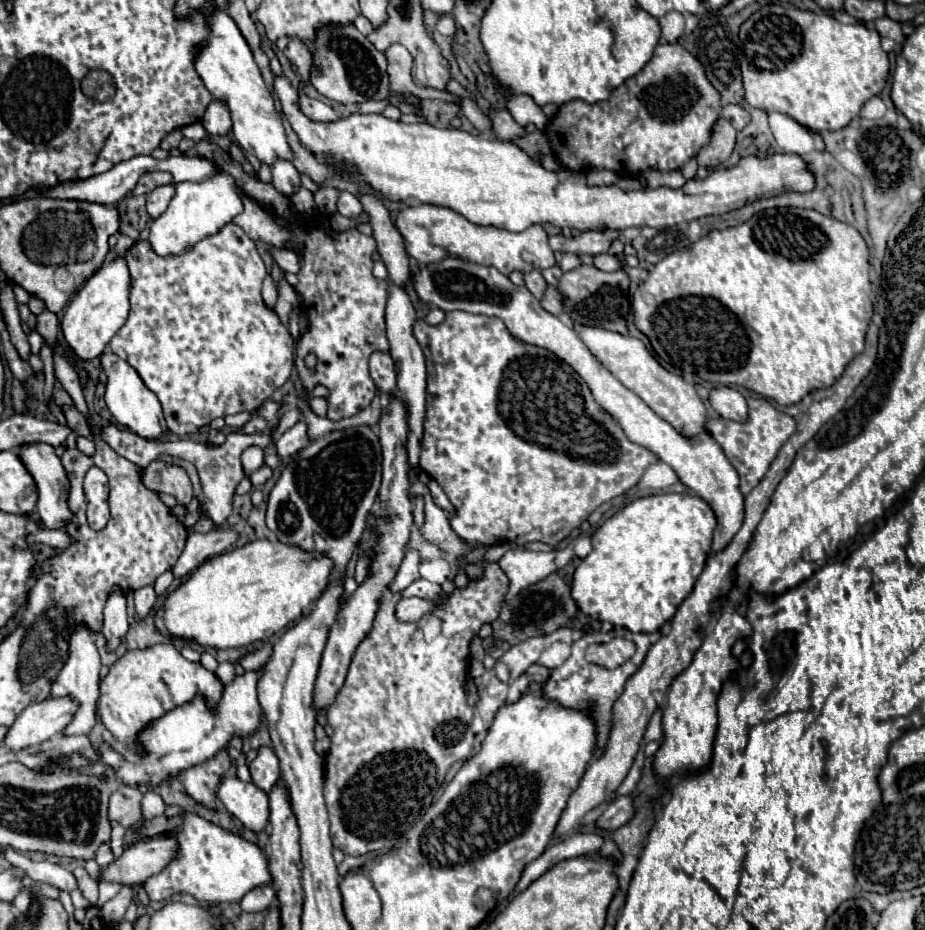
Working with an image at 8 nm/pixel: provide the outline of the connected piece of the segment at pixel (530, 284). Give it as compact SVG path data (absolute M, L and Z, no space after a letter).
M531 271L531 273L525 273L523 277L525 277L525 285L527 285L527 289L539 299L539 297L543 295L545 287L547 287L545 279L541 277L541 273L539 273L539 271Z

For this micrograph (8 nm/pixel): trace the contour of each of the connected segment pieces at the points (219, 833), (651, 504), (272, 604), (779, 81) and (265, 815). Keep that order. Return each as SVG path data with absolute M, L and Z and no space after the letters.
M183 811L181 823L169 835L179 843L179 851L159 875L143 883L151 901L167 901L177 893L187 893L199 903L239 903L249 889L271 881L267 859L257 845L223 831L195 813Z
M663 493L635 499L591 537L593 551L573 575L575 603L585 615L633 633L657 631L691 595L705 567L715 527L715 513L697 495Z
M257 539L233 551L211 557L201 567L197 567L187 581L183 581L173 593L167 595L163 609L155 615L155 625L163 633L165 623L165 631L171 637L189 639L203 647L243 647L269 639L289 623L303 617L303 613L309 609L309 603L315 603L315 599L323 595L323 587L327 587L329 577L331 559L327 559L327 555L315 555L315 551L303 551L301 547L291 547L289 543Z
M765 5L761 7L757 13L753 13L743 25L741 25L741 31L739 31L739 39L743 43L743 51L745 51L745 57L741 57L739 60L740 70L743 73L743 87L745 87L745 99L751 107L757 107L757 109L763 109L763 111L777 111L777 113L785 113L789 117L793 117L795 121L799 121L801 125L805 125L807 129L811 131L827 131L827 129L843 129L849 125L851 119L859 117L863 105L881 93L881 89L885 87L887 83L887 77L889 77L889 57L887 53L881 49L881 37L877 31L869 31L866 25L863 23L841 23L825 13L817 15L817 13L811 13L811 11L801 11L793 5Z
M225 777L217 787L217 799L247 829L263 831L269 821L269 797L253 783L237 777Z

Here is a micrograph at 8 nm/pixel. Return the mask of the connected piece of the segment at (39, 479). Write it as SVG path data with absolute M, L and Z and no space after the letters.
M23 443L23 447L17 449L19 459L23 459L23 465L27 471L33 475L39 491L39 503L37 503L37 513L43 519L43 525L47 529L57 529L63 527L71 519L71 511L67 507L67 495L69 495L69 481L65 475L65 469L61 465L61 459L55 455L55 449L47 443Z

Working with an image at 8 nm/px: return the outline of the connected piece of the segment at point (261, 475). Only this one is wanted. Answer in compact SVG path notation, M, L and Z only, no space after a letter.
M261 465L255 473L251 473L251 477L249 477L249 479L251 479L251 483L257 487L257 485L263 485L271 475L273 475L271 467L269 467L269 465Z

